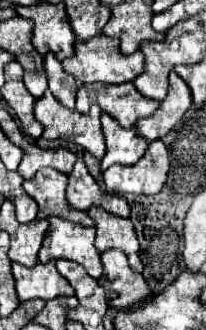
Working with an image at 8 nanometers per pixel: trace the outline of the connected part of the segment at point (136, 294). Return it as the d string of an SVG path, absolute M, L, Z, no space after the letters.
M106 250L102 252L102 264L104 264L104 276L102 284L108 290L116 292L116 298L110 300L110 306L114 308L130 308L134 304L140 304L150 294L150 288L142 274L134 272L128 266L128 258L120 250Z

